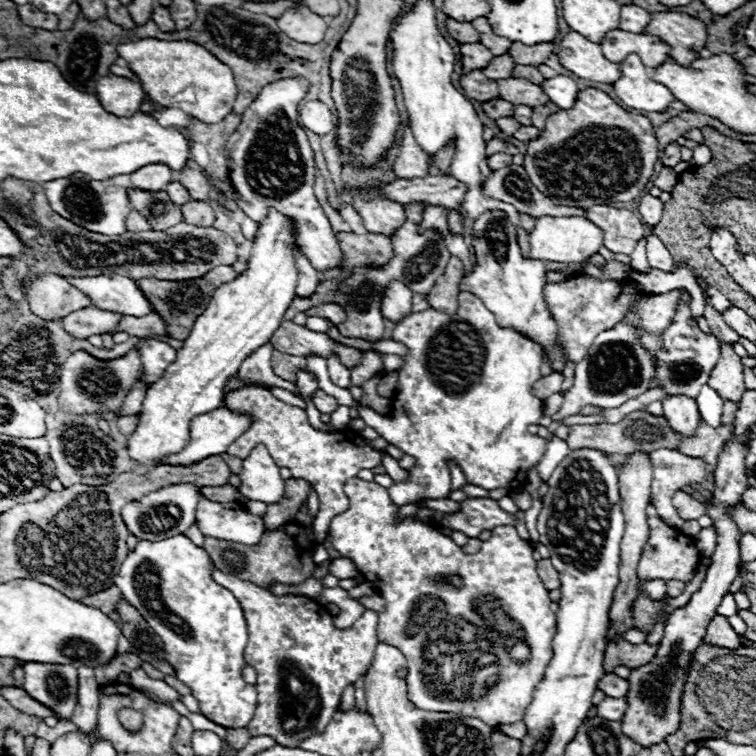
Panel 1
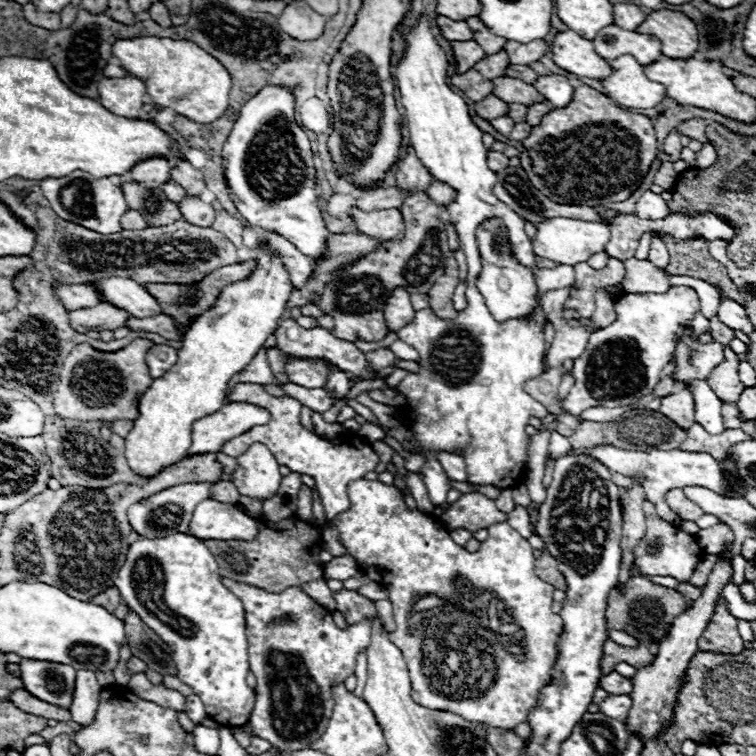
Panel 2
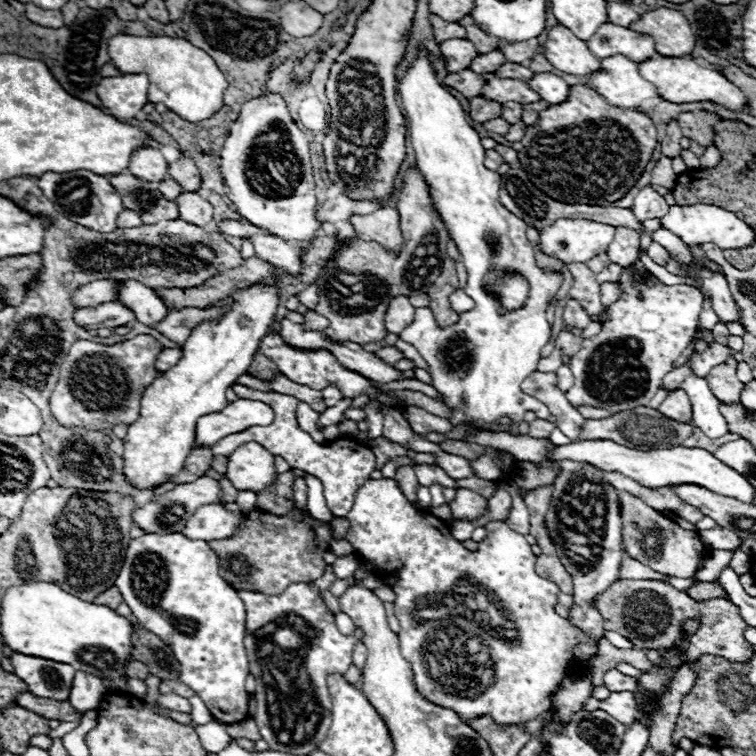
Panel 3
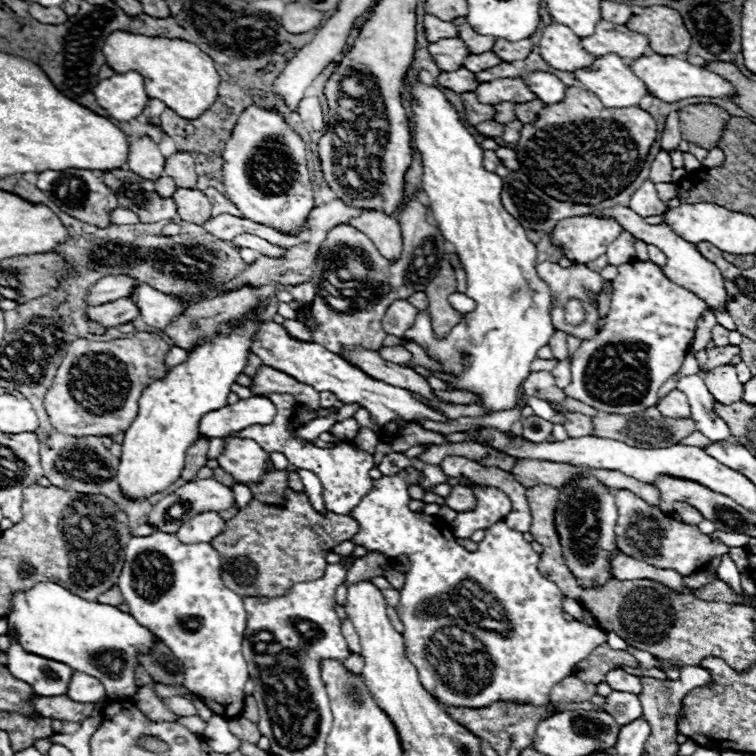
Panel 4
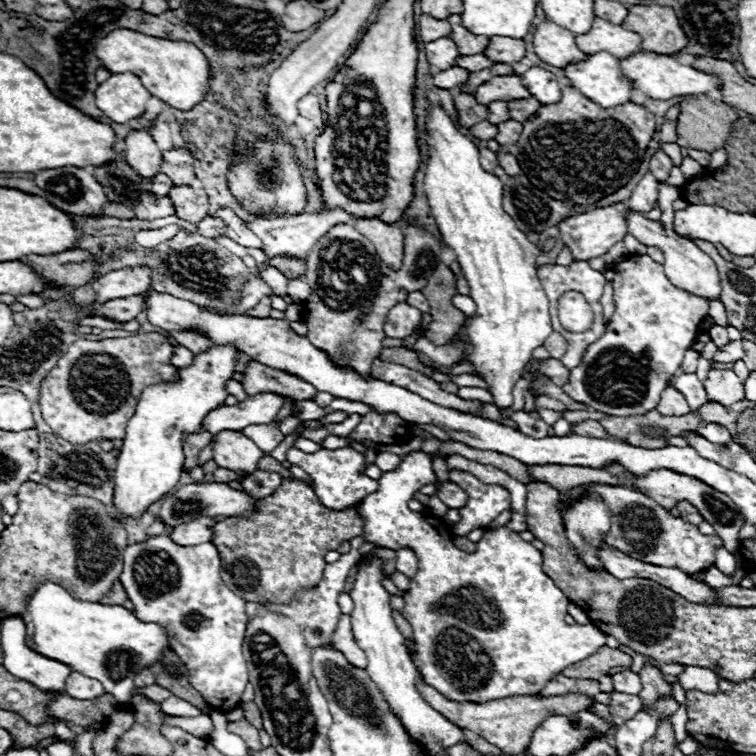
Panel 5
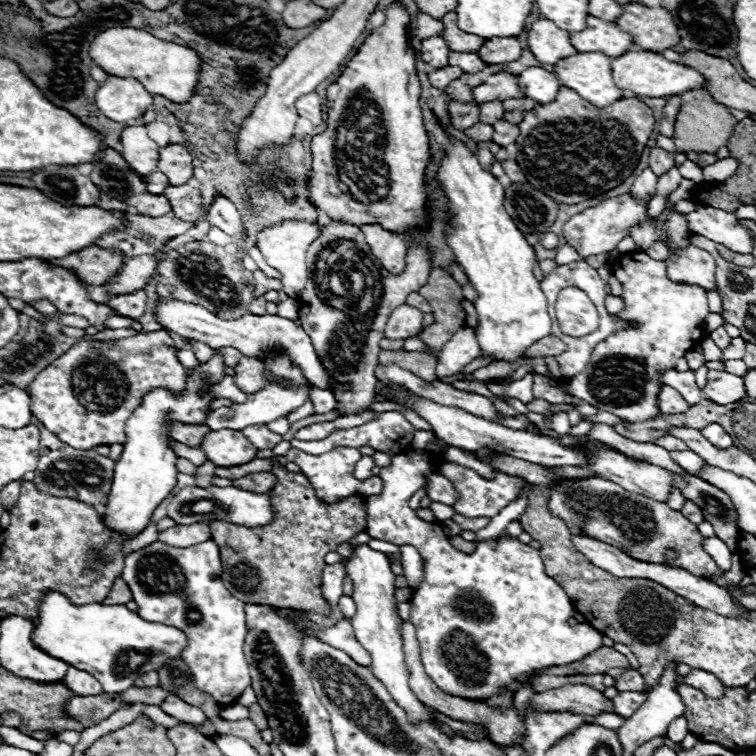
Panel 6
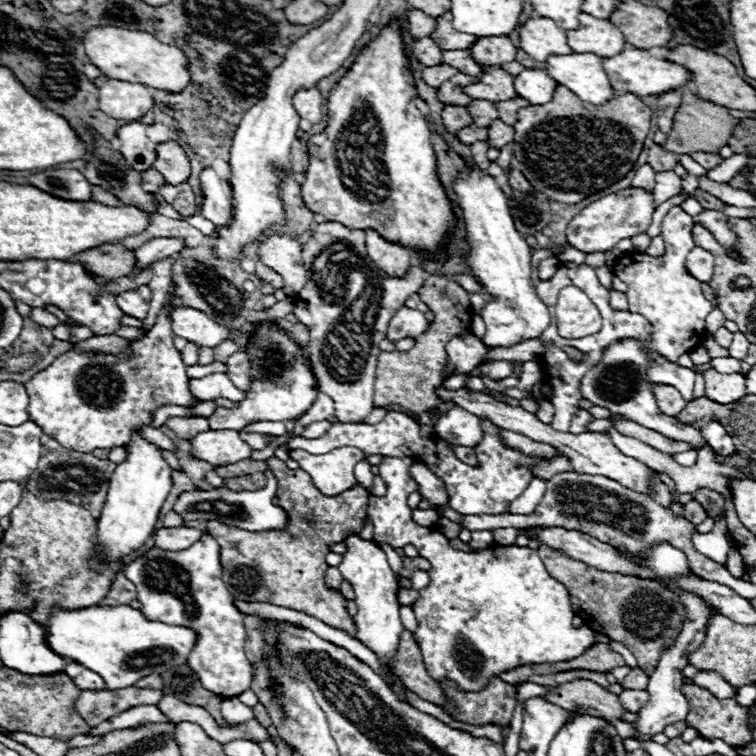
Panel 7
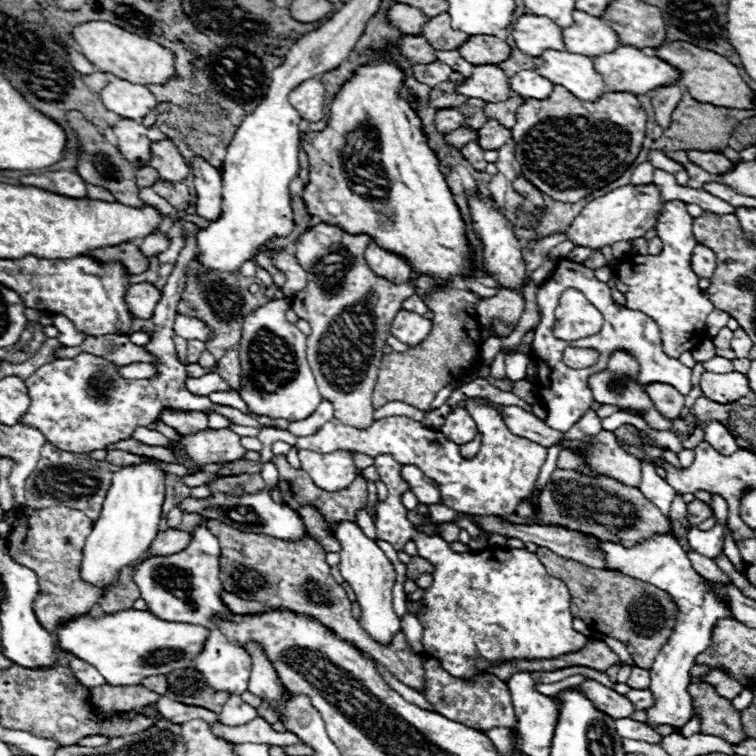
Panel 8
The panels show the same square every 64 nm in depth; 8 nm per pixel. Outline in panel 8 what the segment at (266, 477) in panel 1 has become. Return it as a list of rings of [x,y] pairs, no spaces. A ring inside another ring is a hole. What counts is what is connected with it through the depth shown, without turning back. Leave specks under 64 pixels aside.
[[[228,428],[220,430],[200,430],[196,434],[178,436],[178,444],[170,442],[168,450],[174,452],[174,448],[180,446],[190,460],[198,464],[212,464],[212,462],[234,462],[240,460],[246,450],[240,444],[240,436]]]

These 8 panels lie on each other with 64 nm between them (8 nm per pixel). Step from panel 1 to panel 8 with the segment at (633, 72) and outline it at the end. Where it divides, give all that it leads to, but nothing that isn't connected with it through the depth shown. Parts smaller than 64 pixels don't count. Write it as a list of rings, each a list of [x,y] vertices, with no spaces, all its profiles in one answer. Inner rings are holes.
[[[550,50],[532,60],[540,76],[546,76],[550,82],[564,86],[580,100],[594,102],[596,98],[600,98],[600,94],[604,94],[602,76],[594,70],[590,56]]]

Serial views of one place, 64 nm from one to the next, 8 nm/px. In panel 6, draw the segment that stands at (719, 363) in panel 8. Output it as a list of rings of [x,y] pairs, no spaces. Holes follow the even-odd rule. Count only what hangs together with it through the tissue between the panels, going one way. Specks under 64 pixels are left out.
[[[720,360],[726,372],[734,372],[736,376],[744,376],[748,372],[746,364],[742,360]]]

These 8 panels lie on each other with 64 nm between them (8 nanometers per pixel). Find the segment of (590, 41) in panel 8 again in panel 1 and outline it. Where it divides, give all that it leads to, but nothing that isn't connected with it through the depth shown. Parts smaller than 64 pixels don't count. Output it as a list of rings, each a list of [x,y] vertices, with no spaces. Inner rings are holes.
[[[610,30],[602,38],[600,48],[610,62],[622,62],[624,56],[638,54],[642,64],[646,64],[648,68],[656,68],[670,58],[668,44],[664,44],[660,38],[648,34],[632,34],[624,30]]]

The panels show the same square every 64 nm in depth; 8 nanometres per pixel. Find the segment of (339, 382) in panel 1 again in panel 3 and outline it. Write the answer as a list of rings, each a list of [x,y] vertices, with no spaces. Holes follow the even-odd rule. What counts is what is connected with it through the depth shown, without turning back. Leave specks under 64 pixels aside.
[[[328,386],[328,388],[322,390],[322,398],[326,400],[326,404],[330,408],[330,406],[334,406],[334,404],[338,404],[342,400],[342,394],[340,394],[340,390],[336,386]]]

